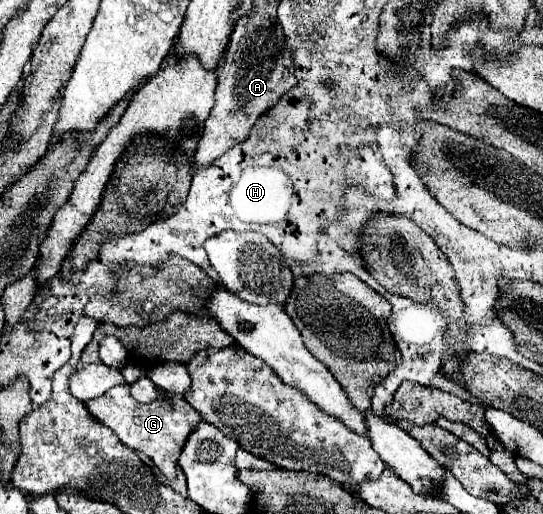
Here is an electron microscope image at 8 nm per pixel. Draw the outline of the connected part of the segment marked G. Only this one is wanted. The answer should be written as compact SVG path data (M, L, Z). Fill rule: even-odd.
M114 386L102 396L84 402L84 406L88 408L90 416L108 426L124 446L146 454L168 480L176 480L180 450L186 444L186 436L194 430L194 424L200 422L202 416L198 416L198 412L186 400L178 400L178 396L170 398L172 404L166 404L160 398L150 404L138 404L130 394L130 386Z

